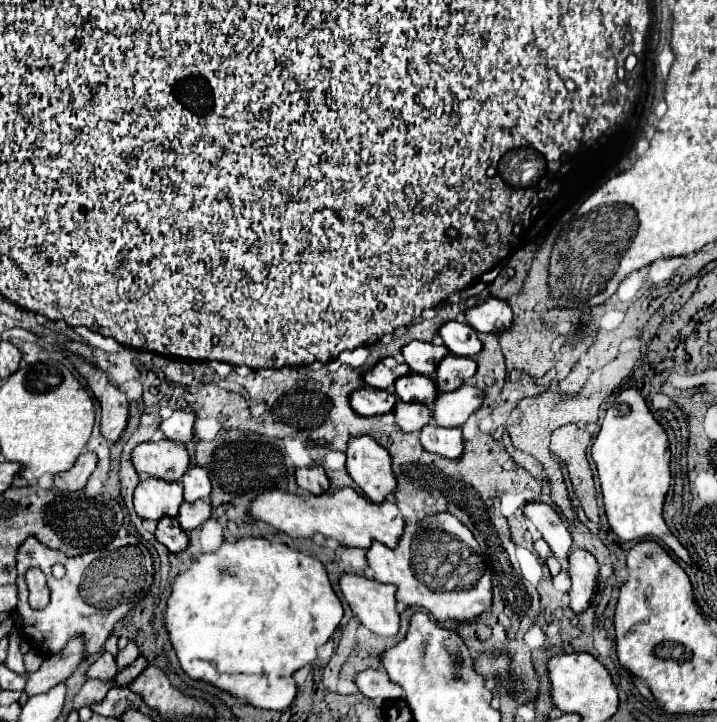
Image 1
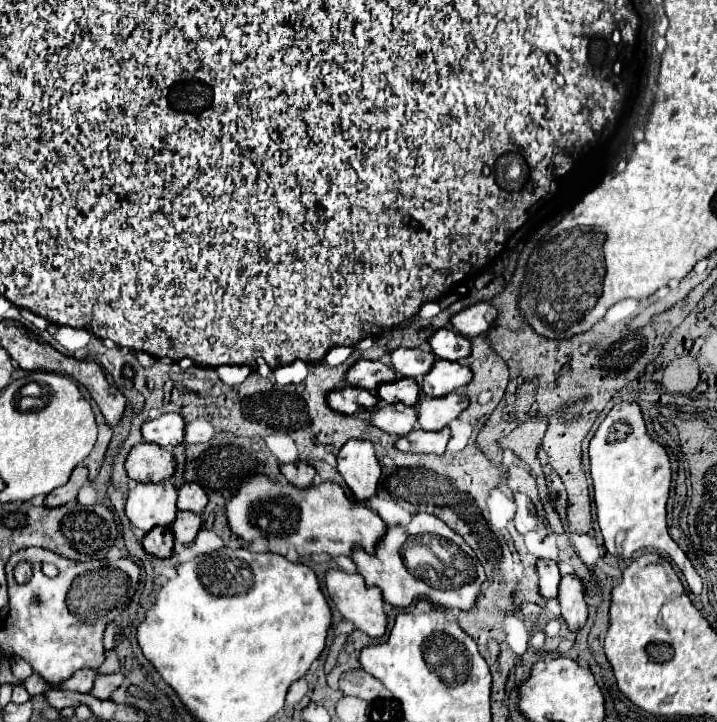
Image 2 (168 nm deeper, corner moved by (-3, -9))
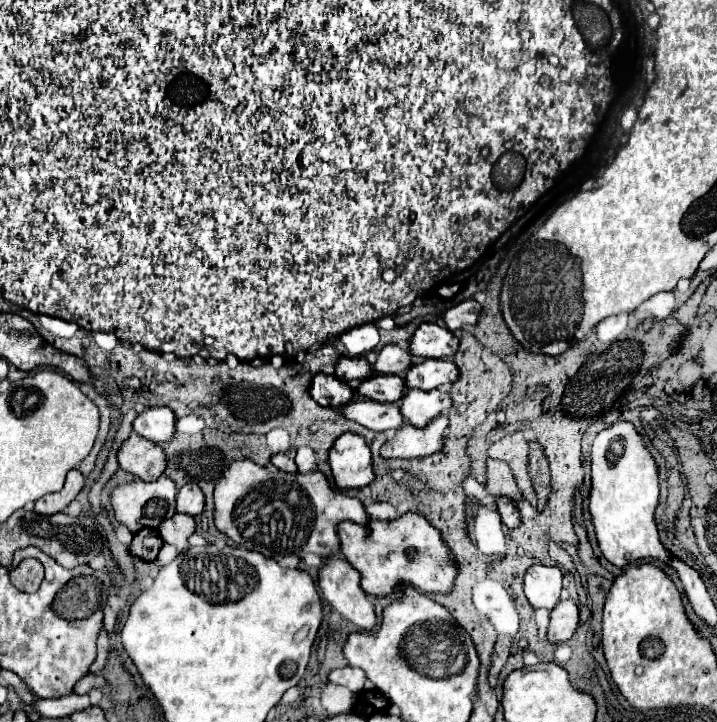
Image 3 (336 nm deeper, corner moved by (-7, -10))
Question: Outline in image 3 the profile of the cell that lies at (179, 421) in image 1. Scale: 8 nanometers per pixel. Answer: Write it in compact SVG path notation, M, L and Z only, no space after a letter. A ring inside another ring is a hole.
M154 406L144 410L136 420L134 420L134 430L136 434L144 436L146 440L152 440L156 444L170 442L174 438L176 430L176 416L170 408L164 406Z

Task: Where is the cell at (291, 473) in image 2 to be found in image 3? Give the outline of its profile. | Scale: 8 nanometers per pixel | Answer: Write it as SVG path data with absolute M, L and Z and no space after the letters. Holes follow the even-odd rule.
M292 448L292 450L284 452L284 454L276 454L276 456L272 456L270 462L272 462L278 470L282 470L282 472L292 472L292 474L296 474L298 468L296 468L294 456L296 456L296 450Z

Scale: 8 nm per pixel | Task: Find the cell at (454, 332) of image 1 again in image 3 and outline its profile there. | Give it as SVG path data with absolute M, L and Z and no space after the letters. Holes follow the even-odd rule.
M420 324L410 342L412 354L422 358L450 358L458 352L460 340L438 324Z

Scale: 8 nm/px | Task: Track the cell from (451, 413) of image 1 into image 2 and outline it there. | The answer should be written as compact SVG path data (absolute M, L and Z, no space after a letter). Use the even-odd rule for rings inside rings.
M420 393L420 403L414 405L418 413L418 425L424 431L440 431L452 419L460 415L468 407L468 397L450 393L444 397L430 397Z

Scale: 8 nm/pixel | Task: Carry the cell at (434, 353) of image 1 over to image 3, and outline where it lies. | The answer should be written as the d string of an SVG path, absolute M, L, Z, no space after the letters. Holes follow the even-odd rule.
M388 344L378 354L374 370L380 374L406 374L412 368L412 364L414 362L410 350L404 350L398 344Z

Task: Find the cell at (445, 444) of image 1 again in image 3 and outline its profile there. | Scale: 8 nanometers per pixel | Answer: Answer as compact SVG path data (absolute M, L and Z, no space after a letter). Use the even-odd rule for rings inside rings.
M438 416L428 428L416 428L404 424L396 430L396 436L382 446L384 458L418 458L440 452L444 448L444 430L448 428L448 418Z

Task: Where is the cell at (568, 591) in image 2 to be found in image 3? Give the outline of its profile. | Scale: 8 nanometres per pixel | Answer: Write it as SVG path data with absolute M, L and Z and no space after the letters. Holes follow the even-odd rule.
M568 598L558 602L558 606L550 614L550 626L548 626L548 640L550 642L564 642L570 640L572 634L576 632L580 622L580 610L578 604Z

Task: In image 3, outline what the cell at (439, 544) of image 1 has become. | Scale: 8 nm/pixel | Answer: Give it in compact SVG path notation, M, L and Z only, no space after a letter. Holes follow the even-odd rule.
M408 512L390 522L372 520L370 534L354 522L342 522L338 526L338 536L346 560L362 574L364 592L374 598L390 596L398 586L412 586L420 592L438 594L450 594L454 588L458 568L454 560L444 556L450 554L450 548L442 540L440 530L434 528L422 514Z

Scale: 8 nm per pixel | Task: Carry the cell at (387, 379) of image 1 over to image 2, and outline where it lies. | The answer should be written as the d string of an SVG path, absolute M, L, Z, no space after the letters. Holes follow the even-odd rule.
M360 359L346 371L346 381L352 387L360 387L360 389L366 389L372 393L378 389L380 383L394 381L394 379L396 379L396 373L392 371L392 367L388 367L380 361Z

